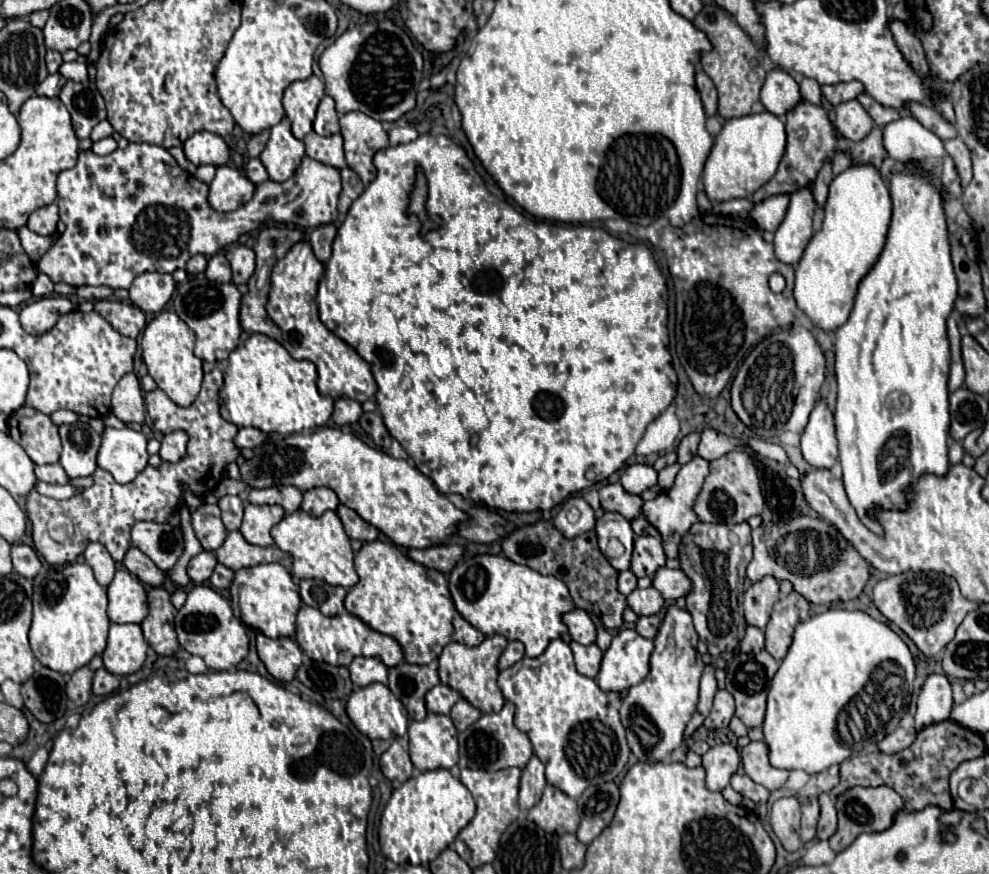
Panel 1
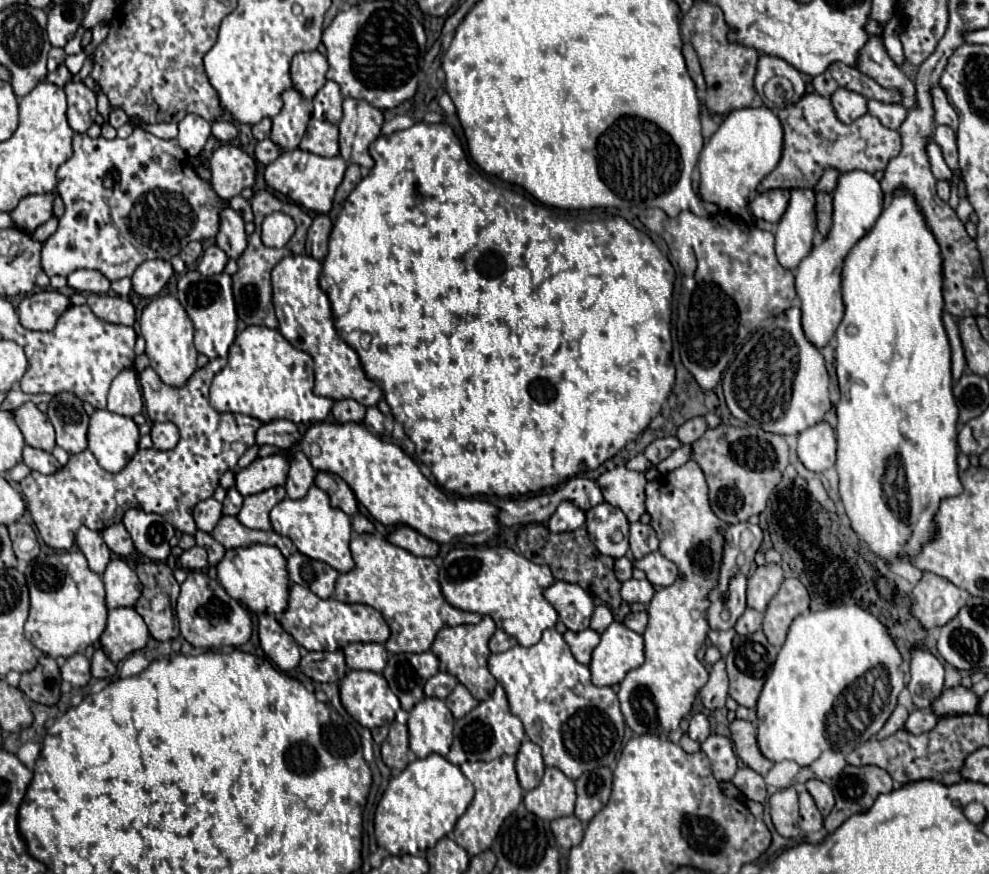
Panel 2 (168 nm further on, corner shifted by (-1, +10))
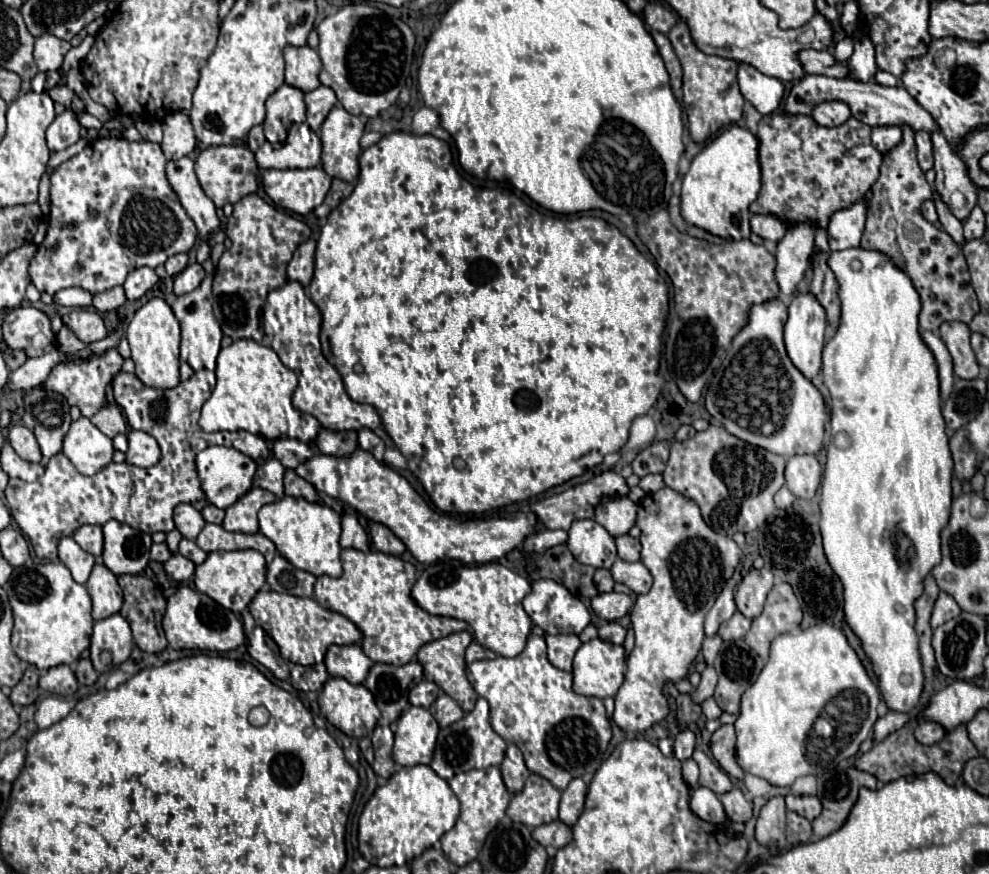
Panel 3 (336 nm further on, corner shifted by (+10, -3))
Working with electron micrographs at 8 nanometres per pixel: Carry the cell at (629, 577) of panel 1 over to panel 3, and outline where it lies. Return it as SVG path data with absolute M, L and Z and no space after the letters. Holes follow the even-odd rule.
M597 570L595 576L593 576L593 584L597 586L599 592L611 592L613 590L613 578L611 578L611 572L609 570Z

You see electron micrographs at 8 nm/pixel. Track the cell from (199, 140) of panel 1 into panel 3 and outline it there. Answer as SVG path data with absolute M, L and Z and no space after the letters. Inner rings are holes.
M173 112L163 118L163 154L167 160L177 160L187 156L195 148L195 132L185 112Z

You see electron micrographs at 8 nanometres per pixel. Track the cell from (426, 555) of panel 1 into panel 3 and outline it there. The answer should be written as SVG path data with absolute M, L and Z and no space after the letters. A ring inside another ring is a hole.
M369 522L369 536L373 540L375 550L381 550L381 552L393 554L393 556L399 556L405 552L403 542L387 526L383 526L379 522Z

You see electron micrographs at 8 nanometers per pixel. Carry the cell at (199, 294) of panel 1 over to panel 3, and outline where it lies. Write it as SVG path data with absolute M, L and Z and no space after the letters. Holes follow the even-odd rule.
M209 259L202 266L207 272L207 276L201 282L201 286L189 294L177 296L171 304L171 308L173 308L173 314L177 316L179 324L181 324L181 360L187 362L193 370L215 370L215 360L217 360L217 354L221 348L223 332L221 332L217 318L213 316L213 263Z

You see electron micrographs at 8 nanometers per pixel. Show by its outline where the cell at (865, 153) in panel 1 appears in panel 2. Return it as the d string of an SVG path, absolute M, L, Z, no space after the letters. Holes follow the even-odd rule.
M810 93L810 95L804 95L798 103L792 103L792 105L786 105L784 109L778 111L778 117L780 117L780 123L784 127L784 149L782 149L782 159L780 163L776 165L776 169L766 175L762 179L762 183L758 185L758 191L768 191L768 189L798 189L798 187L816 187L816 183L820 181L822 177L822 171L826 167L836 167L838 171L852 171L852 169L862 169L862 171L868 171L868 173L876 173L876 171L882 171L886 169L888 161L892 157L896 157L902 149L902 139L900 139L900 133L894 131L894 129L888 129L884 127L876 117L872 115L862 115L860 119L852 121L850 125L844 125L834 109L832 109L832 101L828 97L820 97L818 93Z

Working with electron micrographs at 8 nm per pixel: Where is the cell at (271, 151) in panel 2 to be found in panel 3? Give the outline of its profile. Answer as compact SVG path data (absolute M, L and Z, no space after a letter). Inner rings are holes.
M305 122L293 124L289 128L285 142L272 144L272 146L269 142L265 142L255 152L255 158L259 168L315 168L315 166L321 166L321 140L313 130L309 130Z

